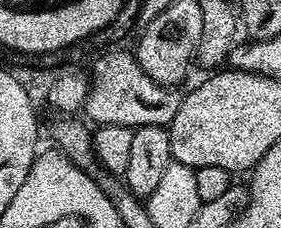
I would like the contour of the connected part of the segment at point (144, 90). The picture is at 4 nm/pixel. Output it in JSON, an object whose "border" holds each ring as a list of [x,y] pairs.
{"border":[[[130,52],[114,53],[102,58],[103,66],[96,71],[95,81],[93,77],[90,82],[85,113],[95,120],[96,126],[120,125],[134,131],[143,125],[170,125],[179,107],[180,94],[174,88],[157,84]]]}

